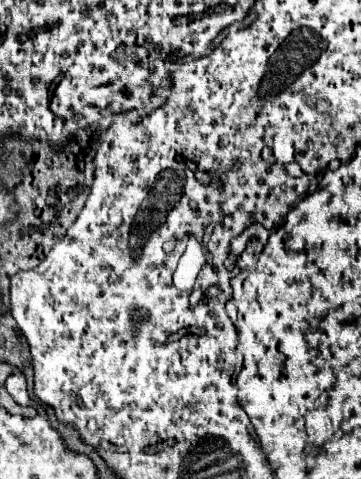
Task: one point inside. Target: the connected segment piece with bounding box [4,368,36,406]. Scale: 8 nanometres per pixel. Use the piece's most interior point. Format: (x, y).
(16, 383)

